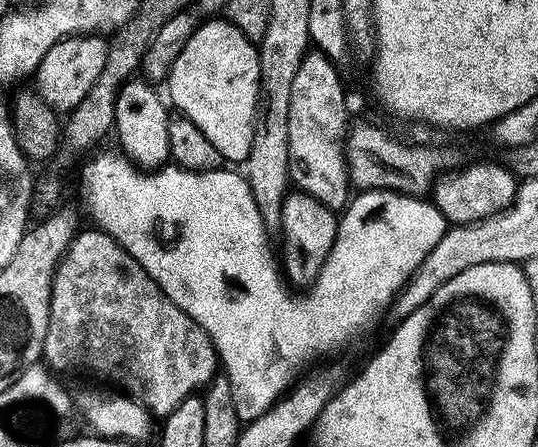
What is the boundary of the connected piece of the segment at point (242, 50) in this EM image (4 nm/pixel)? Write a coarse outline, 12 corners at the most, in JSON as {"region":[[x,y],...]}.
{"region":[[224,19],[198,24],[168,100],[243,163],[261,58]]}

